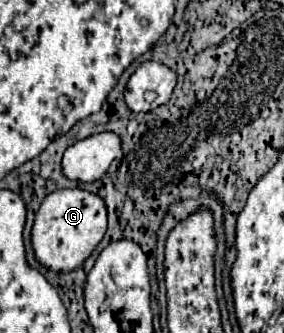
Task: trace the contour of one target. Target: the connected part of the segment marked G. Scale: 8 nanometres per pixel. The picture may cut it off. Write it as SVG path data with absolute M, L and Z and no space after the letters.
M59 189L49 193L35 217L31 241L35 249L37 261L51 269L69 273L83 265L83 261L93 253L93 249L101 243L107 229L107 211L105 203L99 195L87 193L83 189Z

